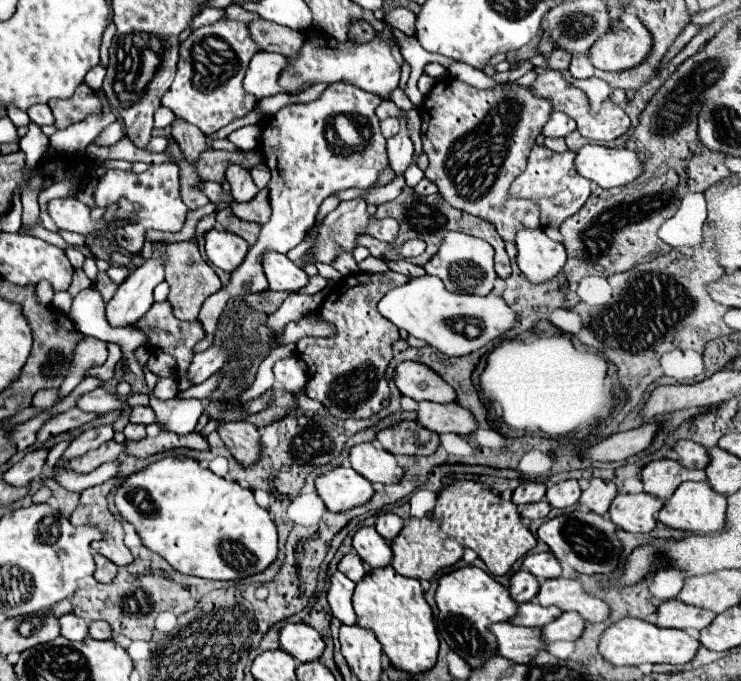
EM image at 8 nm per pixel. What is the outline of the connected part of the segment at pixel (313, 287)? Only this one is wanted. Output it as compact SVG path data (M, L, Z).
M315 275L315 277L309 277L309 283L307 283L305 287L301 287L299 293L303 293L303 295L315 295L315 293L319 293L325 285L327 285L327 279L323 279L321 275Z

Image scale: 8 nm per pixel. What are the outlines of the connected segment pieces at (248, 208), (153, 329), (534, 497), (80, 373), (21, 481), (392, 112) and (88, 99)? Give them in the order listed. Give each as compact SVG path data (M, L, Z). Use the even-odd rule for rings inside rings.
M261 189L251 201L247 203L231 203L231 211L243 219L243 221L257 221L257 223L267 223L271 215L271 203L269 203L269 191Z
M153 303L153 307L147 311L147 315L143 315L141 321L137 321L133 327L135 329L141 329L145 335L147 335L147 343L145 347L153 353L169 353L171 357L175 357L177 361L177 385L179 385L179 391L185 391L189 389L193 383L189 379L189 365L193 361L193 355L195 355L195 345L199 341L205 339L205 329L199 321L181 321L173 315L173 307L169 307L171 303Z
M455 479L437 495L437 503L431 515L425 515L421 519L411 517L399 531L397 539L391 541L391 565L401 575L409 575L415 579L431 579L439 569L457 563L463 555L463 549L471 547L479 557L485 559L493 575L505 575L511 565L537 543L529 527L521 523L521 517L525 521L547 517L551 505L547 501L541 501L545 497L545 491L547 485L543 481L525 479L513 491L513 501L505 501L501 499L501 495L495 495L491 489L483 487L477 481ZM517 505L525 505L521 509L521 515L517 511Z
M83 335L83 339L77 343L71 363L69 363L69 373L63 379L61 395L69 395L87 375L89 369L103 365L107 361L107 343L101 339L93 339L89 335Z
M41 447L41 449L33 449L29 451L21 461L17 461L5 475L3 479L11 485L27 485L31 483L33 479L37 479L41 475L41 469L47 461L47 455L49 455L49 449L47 447Z
M383 101L379 107L377 107L377 117L379 119L387 119L387 117L397 117L397 105L393 101Z
M79 85L69 99L51 99L47 103L55 115L55 127L65 129L71 123L77 123L85 119L87 113L99 113L101 101L95 97L95 93L87 85Z

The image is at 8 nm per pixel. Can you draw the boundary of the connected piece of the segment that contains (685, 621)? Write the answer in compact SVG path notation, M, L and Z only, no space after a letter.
M677 599L663 601L657 607L657 627L673 627L673 629L703 629L713 621L715 613L697 609L693 605L685 605Z

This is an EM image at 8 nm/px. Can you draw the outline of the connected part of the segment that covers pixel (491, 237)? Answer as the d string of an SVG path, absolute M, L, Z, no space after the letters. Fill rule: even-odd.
M405 187L397 199L377 205L377 213L373 215L373 219L383 219L383 217L393 217L393 219L399 221L399 239L397 239L399 243L403 243L407 239L413 239L413 237L419 237L427 243L427 251L423 255L411 259L417 265L425 265L439 251L443 231L461 231L461 233L469 233L469 235L487 239L495 247L495 271L497 271L497 275L499 277L509 277L511 275L511 265L509 265L511 259L509 259L509 255L505 251L505 243L497 235L497 229L493 227L493 223L489 223L485 219L479 219L471 213L459 211L455 207L449 207L449 203L445 203L445 199L439 193L435 193L435 195L417 195L413 187ZM441 201L443 201L443 205L439 205Z

